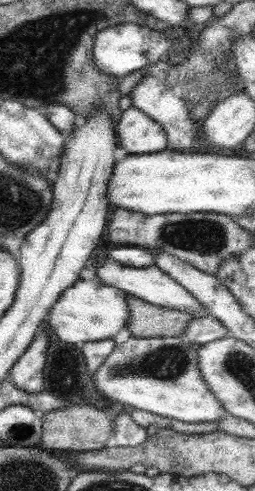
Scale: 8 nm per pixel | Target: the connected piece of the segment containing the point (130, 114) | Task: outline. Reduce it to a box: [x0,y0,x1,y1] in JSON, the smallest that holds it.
[117,107,167,155]

